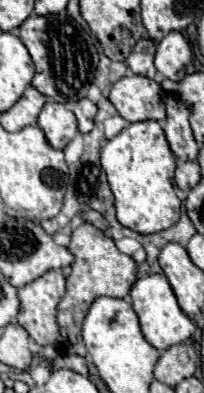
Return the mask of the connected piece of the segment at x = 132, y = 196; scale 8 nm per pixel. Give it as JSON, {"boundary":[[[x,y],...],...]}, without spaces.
{"boundary":[[[158,122],[130,123],[118,136],[106,142],[100,160],[114,192],[116,216],[122,226],[140,234],[154,234],[178,222],[182,200],[174,186],[176,160]]]}

